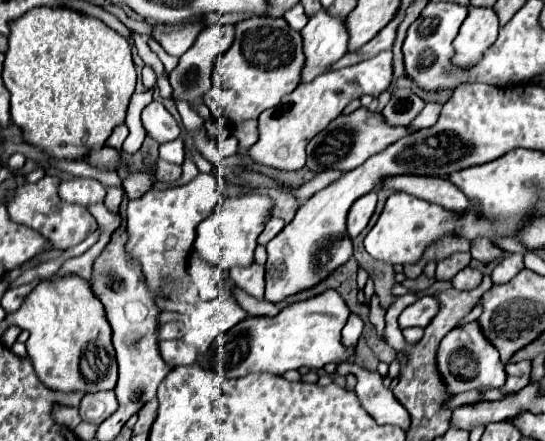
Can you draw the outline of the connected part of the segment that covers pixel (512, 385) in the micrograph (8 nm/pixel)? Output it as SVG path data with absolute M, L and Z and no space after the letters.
M529 375L527 377L507 377L507 381L505 381L505 391L521 391L525 385L529 383Z

